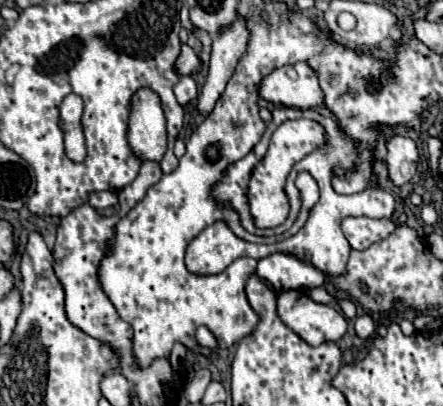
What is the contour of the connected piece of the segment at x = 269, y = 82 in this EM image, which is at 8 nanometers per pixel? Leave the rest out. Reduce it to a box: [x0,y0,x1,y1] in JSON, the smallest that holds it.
[260,62,324,108]

